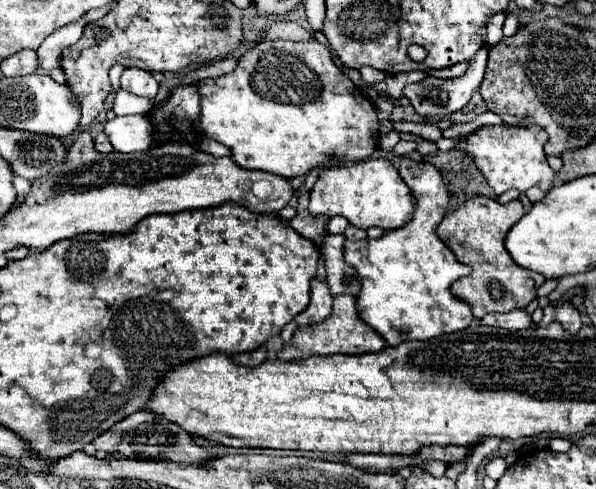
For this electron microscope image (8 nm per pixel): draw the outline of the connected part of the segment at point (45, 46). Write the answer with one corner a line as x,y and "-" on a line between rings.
78,20
78,22
70,24
68,28
60,28
58,32
52,32
52,34
42,42
42,46
38,48
40,68
44,68
46,72
52,72
54,68
60,68
62,48
78,42
80,36
82,36
84,26
86,26
86,22
84,22
84,20

